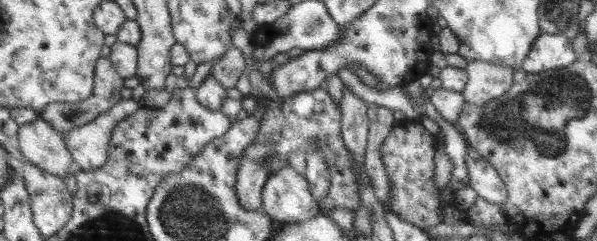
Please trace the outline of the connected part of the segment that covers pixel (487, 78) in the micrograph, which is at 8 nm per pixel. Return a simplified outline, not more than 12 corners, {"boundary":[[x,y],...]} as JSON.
{"boundary":[[467,61],[461,94],[481,106],[500,98],[512,83],[513,69]]}

